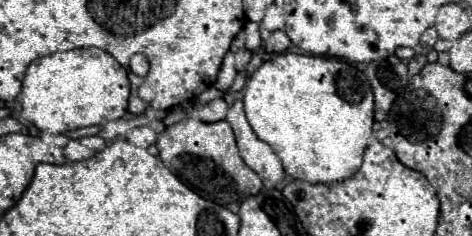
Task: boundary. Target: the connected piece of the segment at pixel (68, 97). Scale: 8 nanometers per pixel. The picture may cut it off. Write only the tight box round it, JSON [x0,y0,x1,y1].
[20,48,128,134]

